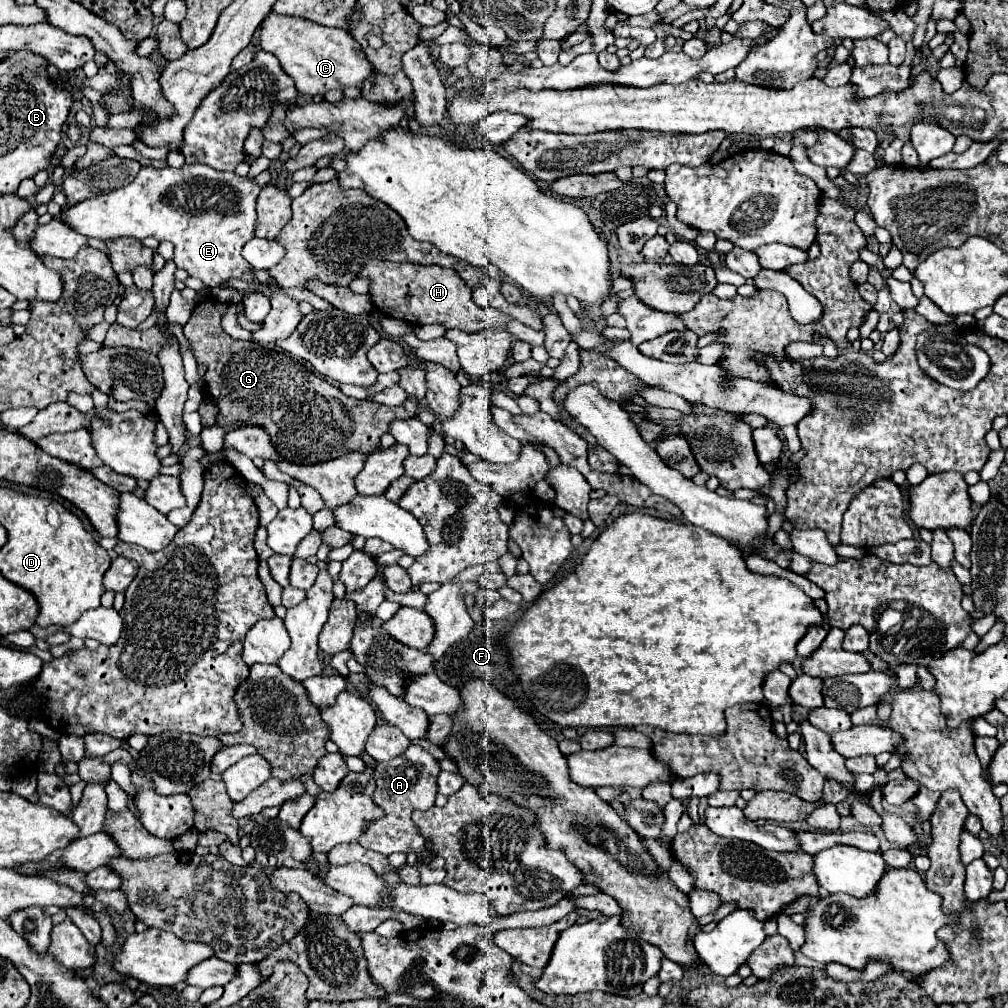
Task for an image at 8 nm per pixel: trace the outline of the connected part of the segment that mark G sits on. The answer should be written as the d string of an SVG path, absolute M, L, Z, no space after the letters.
M205 297L193 309L185 323L185 337L193 345L197 363L207 367L205 393L219 407L219 427L227 425L259 425L263 427L281 459L299 465L325 463L347 453L373 453L381 445L381 437L395 419L411 419L417 415L417 399L407 397L403 405L389 407L373 401L345 397L335 385L319 379L301 363L291 361L285 353L271 351L255 341L237 341L221 327L221 317L229 303Z

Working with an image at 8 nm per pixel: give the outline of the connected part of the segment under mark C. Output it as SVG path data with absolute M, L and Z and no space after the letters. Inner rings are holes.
M271 11L261 25L259 41L261 49L273 53L283 71L293 77L299 93L325 95L331 89L345 89L349 85L361 89L363 83L375 73L373 65L361 51L361 45L345 29L325 27L307 19L285 17Z

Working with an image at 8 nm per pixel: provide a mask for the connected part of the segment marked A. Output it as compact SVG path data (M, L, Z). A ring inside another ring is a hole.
M409 745L403 755L391 761L381 761L373 771L377 781L373 801L379 807L383 807L385 817L371 823L367 831L359 837L359 843L383 855L391 855L395 851L401 853L415 851L415 855L421 855L425 849L425 839L419 835L419 829L411 823L411 813L415 809L429 809L435 803L439 771L441 771L439 761L433 755L429 755L421 745Z

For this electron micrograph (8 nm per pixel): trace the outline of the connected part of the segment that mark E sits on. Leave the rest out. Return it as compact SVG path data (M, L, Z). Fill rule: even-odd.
M183 165L181 169L141 169L127 187L95 199L85 199L67 211L61 211L61 219L75 231L103 241L119 237L155 237L157 241L171 241L175 245L177 267L185 269L191 277L201 279L207 287L221 287L231 279L261 285L253 275L253 267L241 255L243 243L255 237L255 199L259 197L259 187L261 185L257 185L251 177L241 177L233 171L215 171L207 165Z

